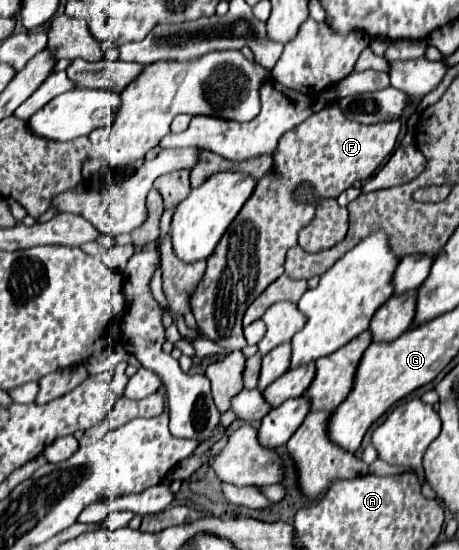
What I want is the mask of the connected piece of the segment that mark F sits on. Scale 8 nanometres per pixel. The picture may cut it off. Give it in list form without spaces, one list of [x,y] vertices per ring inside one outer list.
[[[336,104],[312,114],[308,120],[298,124],[294,130],[288,130],[280,142],[278,150],[274,154],[274,172],[266,174],[254,188],[248,202],[242,206],[240,214],[236,216],[236,222],[228,226],[224,238],[220,240],[220,246],[212,252],[208,258],[208,268],[198,284],[194,296],[192,296],[192,314],[202,330],[202,334],[210,340],[214,340],[218,346],[222,346],[226,352],[242,350],[246,346],[246,338],[242,332],[242,316],[246,308],[254,302],[254,298],[261,294],[278,276],[284,272],[284,256],[288,248],[298,246],[298,232],[308,226],[314,220],[314,206],[310,202],[294,202],[292,200],[292,188],[296,188],[300,182],[310,182],[320,196],[338,196],[346,188],[350,188],[356,180],[370,178],[376,168],[384,162],[384,158],[394,150],[396,138],[400,132],[400,122],[378,122],[378,124],[358,124],[352,120],[346,120]]]

